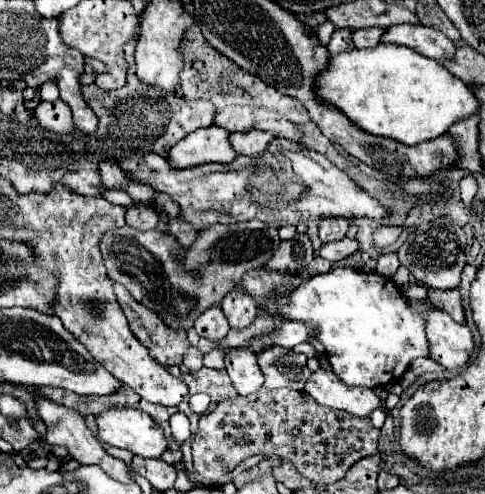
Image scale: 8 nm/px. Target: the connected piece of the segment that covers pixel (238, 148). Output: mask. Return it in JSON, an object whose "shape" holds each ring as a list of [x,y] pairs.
{"shape":[[[249,130],[249,132],[229,134],[229,142],[231,142],[233,150],[237,154],[245,154],[245,156],[253,156],[253,158],[259,158],[267,150],[271,140],[273,140],[273,134],[263,132],[263,130]]]}

